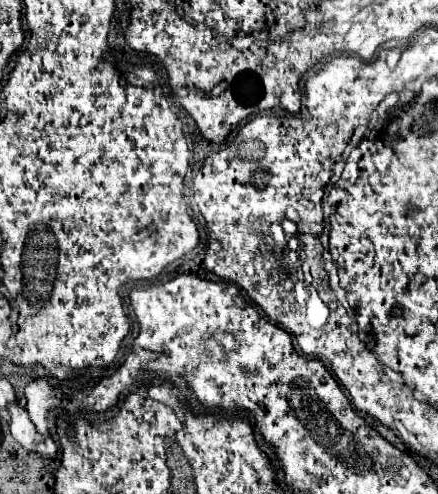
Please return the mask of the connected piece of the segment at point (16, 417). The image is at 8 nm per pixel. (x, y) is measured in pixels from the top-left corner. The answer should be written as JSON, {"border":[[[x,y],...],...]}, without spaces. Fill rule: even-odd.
{"border":[[[8,404],[8,412],[10,412],[10,432],[14,436],[14,440],[30,450],[36,452],[44,458],[56,458],[56,442],[52,438],[44,438],[38,434],[38,430],[34,428],[34,424],[28,418],[28,412],[18,404]]]}

